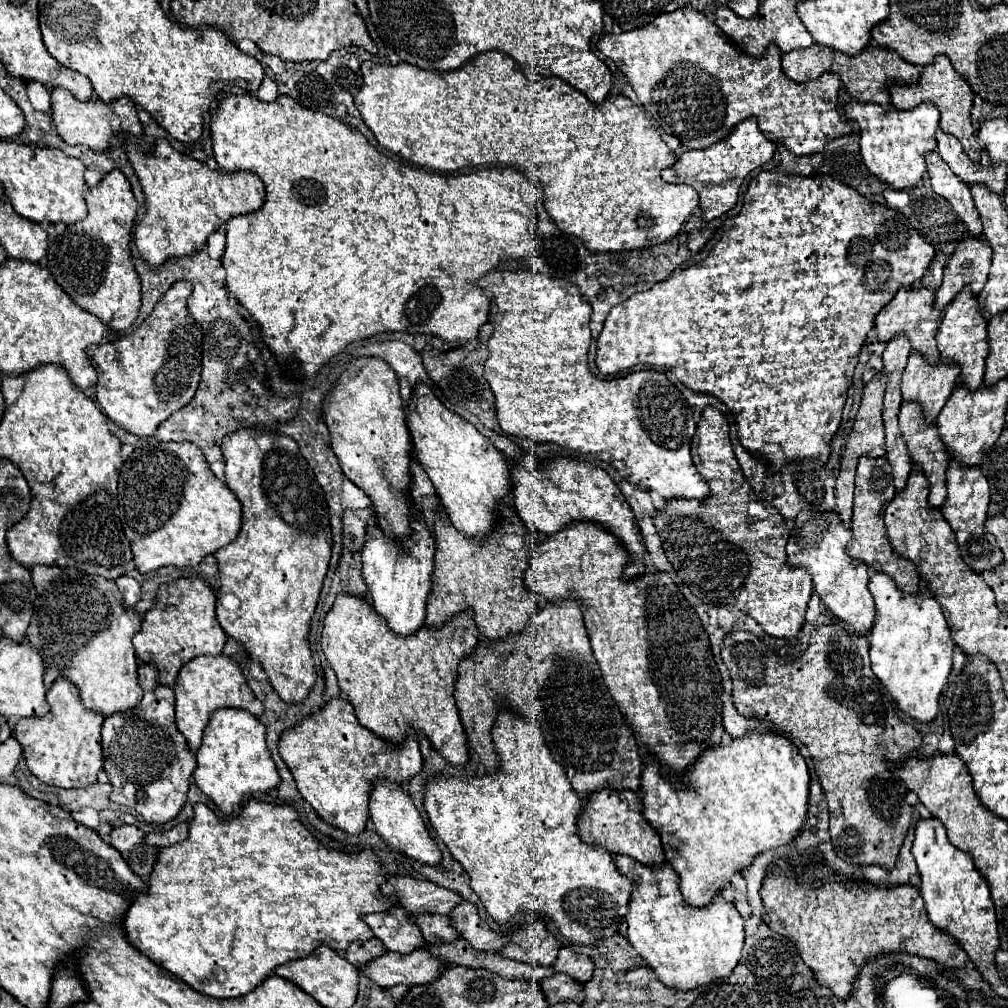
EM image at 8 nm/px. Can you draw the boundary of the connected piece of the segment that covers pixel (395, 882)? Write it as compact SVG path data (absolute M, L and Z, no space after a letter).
M392 876L382 886L382 892L388 896L392 892L398 894L398 906L406 908L414 916L418 914L450 914L460 902L460 894L448 888L442 888L430 880L402 878Z

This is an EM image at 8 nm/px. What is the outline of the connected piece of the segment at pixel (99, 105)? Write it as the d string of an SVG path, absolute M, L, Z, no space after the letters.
M52 88L50 100L52 100L52 122L56 126L56 132L64 138L64 142L68 142L72 146L86 144L92 150L100 152L102 148L110 146L112 138L122 130L128 134L140 134L142 132L142 124L136 116L136 106L126 96L112 100L110 104L106 104L98 98L82 102L82 100L74 98L74 94L68 92L66 88Z

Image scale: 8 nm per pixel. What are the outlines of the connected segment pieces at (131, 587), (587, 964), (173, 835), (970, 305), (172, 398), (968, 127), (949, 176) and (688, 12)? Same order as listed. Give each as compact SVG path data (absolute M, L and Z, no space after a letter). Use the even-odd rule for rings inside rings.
M124 574L124 576L120 576L116 580L116 584L118 584L118 588L120 588L122 596L124 596L124 602L128 606L136 606L136 602L140 600L140 582Z
M562 948L558 954L558 960L552 968L556 972L564 972L564 974L572 976L580 984L586 984L594 974L594 962L586 954L578 954L572 948Z
M180 822L180 824L176 824L170 830L148 834L146 836L146 842L150 846L156 846L156 848L166 848L166 846L172 846L172 844L178 844L178 842L186 840L186 836L188 836L188 824L186 822Z
M966 286L960 296L956 296L956 300L952 300L952 304L948 304L946 312L944 312L944 320L940 324L936 342L938 342L938 350L942 358L950 358L954 362L960 364L962 370L962 380L964 386L970 390L976 390L982 386L984 382L984 368L986 368L986 356L988 356L988 320L984 318L980 304L976 300L976 296L972 294L972 290Z
M178 280L168 288L168 292L158 300L152 314L134 330L124 336L120 336L114 342L106 342L100 346L90 346L88 356L92 356L92 362L96 364L98 372L98 384L96 384L96 400L106 412L106 416L126 428L128 432L136 436L152 436L160 422L164 422L172 412L184 408L200 382L200 370L202 370L202 328L196 324L196 320L190 316L186 308L186 300L192 294L192 284L188 280Z
M938 54L934 58L932 64L924 66L922 68L922 74L920 74L920 80L912 86L904 86L904 84L892 84L890 86L890 98L892 98L892 104L900 110L908 110L908 108L914 108L916 104L922 104L922 102L934 102L942 114L940 118L940 128L948 134L954 134L960 144L964 146L964 151L970 157L970 159L980 160L980 154L982 147L976 140L976 130L972 126L972 120L970 120L970 108L972 108L972 90L968 86L968 82L958 74L954 72L948 56L944 54ZM978 153L978 155L977 155Z
M936 150L926 154L926 166L928 166L928 174L930 174L934 192L952 204L952 208L958 212L958 216L962 218L962 222L966 224L970 234L980 236L982 222L980 222L980 214L972 202L970 186L964 180L960 180L958 176L954 176L954 172L938 156Z
M694 8L660 14L648 26L630 32L604 34L598 40L598 50L626 76L640 104L652 114L658 128L676 136L688 150L708 148L720 142L736 124L750 116L758 118L758 126L766 138L782 142L798 156L820 152L824 144L852 130L850 122L838 114L840 76L836 72L824 72L820 78L808 82L794 82L780 68L780 50L776 44L770 44L762 58L752 58L740 52L740 48L736 48L736 44L732 44L712 20Z

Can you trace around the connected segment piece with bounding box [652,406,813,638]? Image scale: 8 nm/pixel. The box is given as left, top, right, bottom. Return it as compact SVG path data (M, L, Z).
M708 406L702 412L698 422L694 440L692 440L692 458L694 466L706 478L710 486L710 494L704 502L692 502L684 498L672 498L666 502L664 510L654 510L654 526L662 540L664 552L670 564L676 568L678 576L700 600L720 598L720 606L734 606L746 614L750 614L770 636L776 638L796 638L804 626L804 614L808 600L812 596L812 576L800 568L792 568L786 564L786 544L788 544L788 528L780 512L770 504L764 504L754 494L752 486L744 478L738 460L734 456L730 444L730 428L726 416Z

